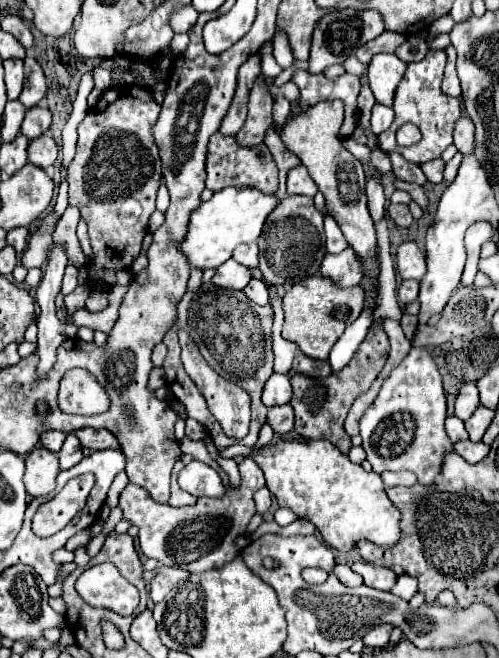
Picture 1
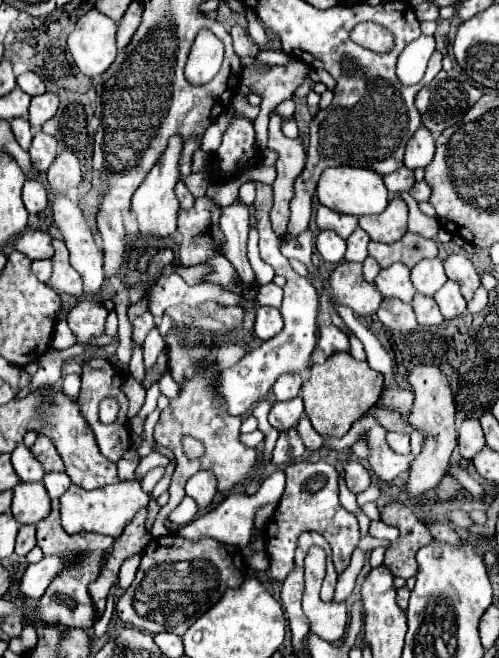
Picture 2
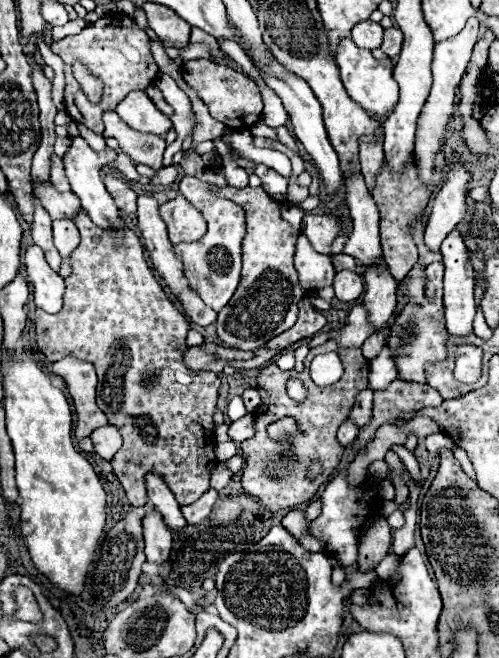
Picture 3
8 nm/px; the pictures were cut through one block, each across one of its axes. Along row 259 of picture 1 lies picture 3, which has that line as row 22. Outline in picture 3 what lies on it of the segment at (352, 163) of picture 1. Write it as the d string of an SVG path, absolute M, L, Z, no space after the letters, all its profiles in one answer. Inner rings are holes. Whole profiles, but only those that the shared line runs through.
M364 20L352 28L352 40L360 48L374 50L374 48L380 48L380 44L382 44L382 32L384 32L384 28L380 24Z

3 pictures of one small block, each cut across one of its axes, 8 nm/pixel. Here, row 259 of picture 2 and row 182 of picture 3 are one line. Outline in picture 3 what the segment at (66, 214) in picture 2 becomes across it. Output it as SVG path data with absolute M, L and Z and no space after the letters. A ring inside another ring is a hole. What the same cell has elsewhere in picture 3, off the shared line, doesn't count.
M72 136L72 144L70 144L70 148L66 150L66 154L64 154L64 170L66 170L66 176L68 176L68 180L70 180L70 186L72 186L72 192L80 198L80 204L82 204L82 208L90 214L90 218L96 222L96 224L100 224L100 226L104 226L104 228L110 228L112 224L114 226L118 226L120 224L120 212L118 212L118 208L116 208L116 204L114 204L114 200L112 200L112 196L106 192L106 188L104 188L104 182L102 182L102 178L100 178L100 168L102 166L106 166L106 164L110 164L110 162L116 162L116 152L114 150L102 150L102 152L96 152L96 150L92 150L90 146L88 146L88 142L82 138L82 136Z

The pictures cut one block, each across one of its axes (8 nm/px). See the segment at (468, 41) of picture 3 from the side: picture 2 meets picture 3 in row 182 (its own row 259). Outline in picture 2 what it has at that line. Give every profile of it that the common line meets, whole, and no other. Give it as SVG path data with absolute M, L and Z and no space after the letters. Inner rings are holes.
M440 258L422 260L412 268L412 282L416 290L424 296L434 296L446 282L446 272Z

